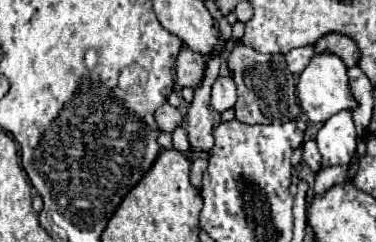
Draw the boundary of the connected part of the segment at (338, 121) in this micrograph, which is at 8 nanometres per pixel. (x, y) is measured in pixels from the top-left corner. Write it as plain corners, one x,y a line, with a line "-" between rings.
342,110
326,120
316,134
316,142
322,154
322,168
348,164
356,152
356,130
352,114

